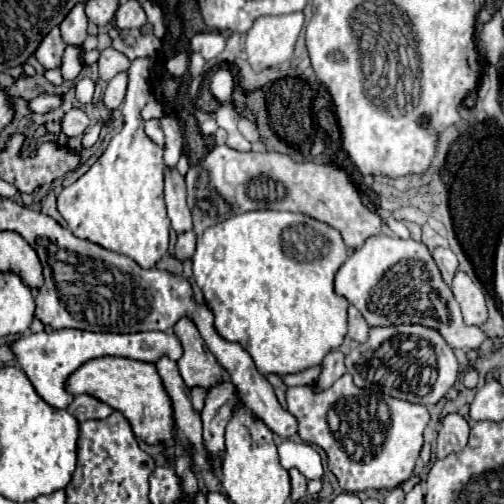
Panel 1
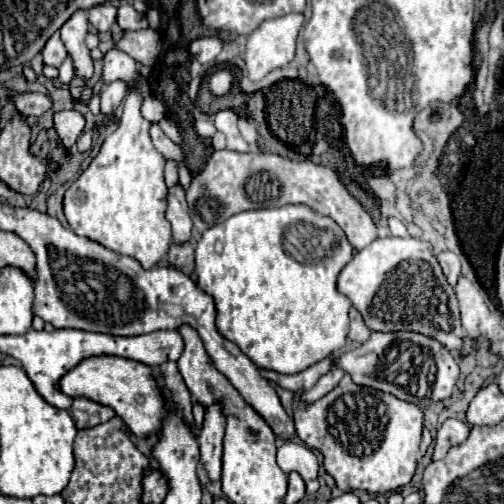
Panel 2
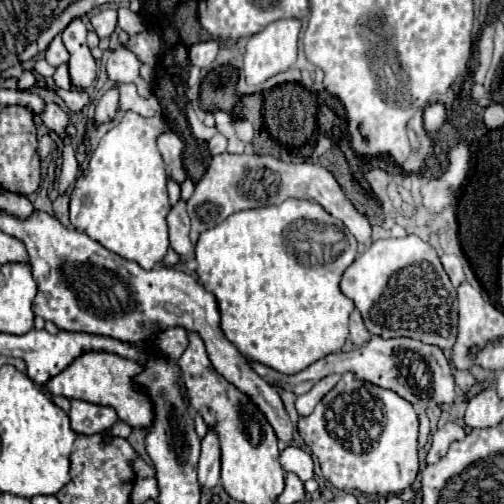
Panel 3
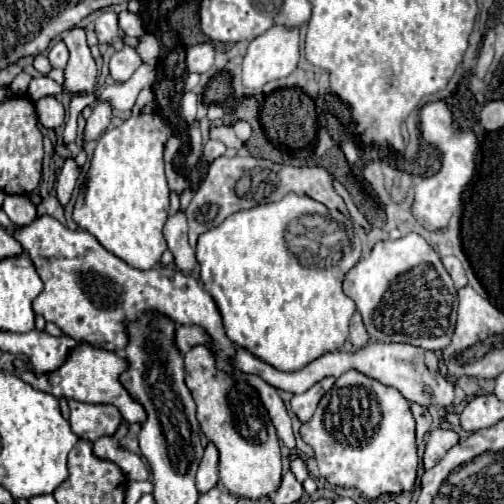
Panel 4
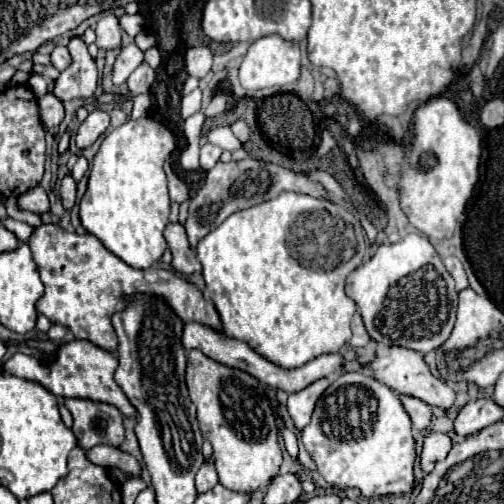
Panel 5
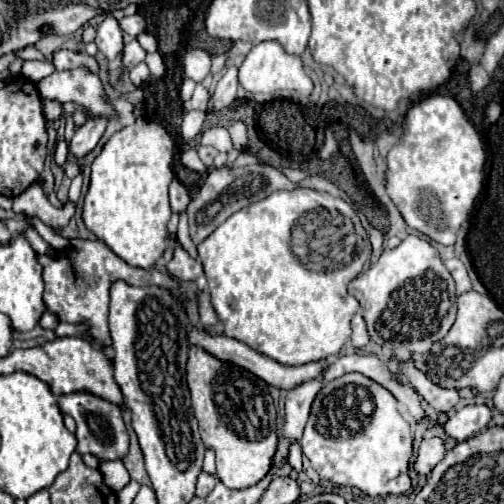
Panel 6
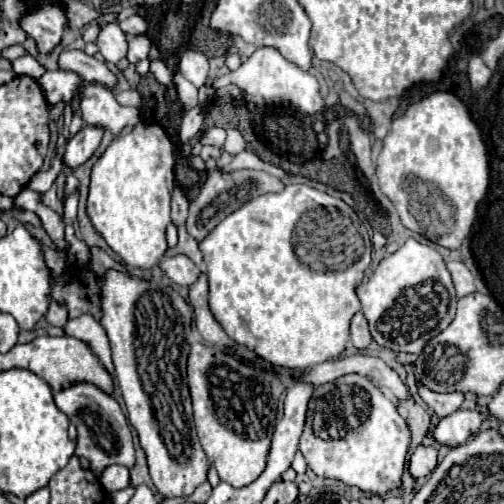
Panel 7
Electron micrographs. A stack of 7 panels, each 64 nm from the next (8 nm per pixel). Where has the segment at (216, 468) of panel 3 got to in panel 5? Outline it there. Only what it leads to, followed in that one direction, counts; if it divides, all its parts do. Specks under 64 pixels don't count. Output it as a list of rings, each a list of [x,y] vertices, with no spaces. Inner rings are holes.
[[[212,456],[202,464],[202,468],[196,474],[196,490],[198,490],[198,494],[202,494],[202,492],[208,492],[210,488],[214,488],[216,484],[218,484],[218,474],[216,474],[214,456]]]

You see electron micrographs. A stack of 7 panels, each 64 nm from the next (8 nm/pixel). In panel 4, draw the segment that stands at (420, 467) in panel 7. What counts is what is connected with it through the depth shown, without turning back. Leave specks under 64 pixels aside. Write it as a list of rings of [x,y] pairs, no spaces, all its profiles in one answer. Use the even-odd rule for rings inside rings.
[[[444,428],[432,430],[430,432],[430,440],[426,444],[426,452],[424,452],[424,466],[426,466],[426,470],[432,468],[458,440],[460,440],[460,436],[454,430],[444,430]]]

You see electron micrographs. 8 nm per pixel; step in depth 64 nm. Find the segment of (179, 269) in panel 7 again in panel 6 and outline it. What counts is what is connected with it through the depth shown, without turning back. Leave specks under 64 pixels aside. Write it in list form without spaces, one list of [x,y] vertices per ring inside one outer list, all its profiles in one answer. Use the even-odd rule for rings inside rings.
[[[174,238],[172,240],[174,246],[174,258],[166,264],[168,272],[178,278],[178,280],[196,280],[202,276],[202,264],[198,260],[194,260],[184,248],[182,244]]]

